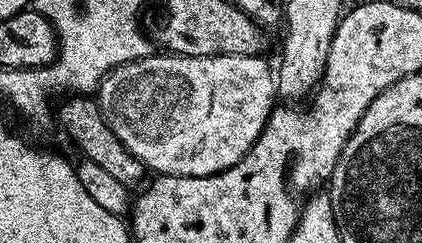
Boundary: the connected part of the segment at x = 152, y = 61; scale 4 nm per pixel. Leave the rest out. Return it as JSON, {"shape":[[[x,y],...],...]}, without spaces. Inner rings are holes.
{"shape":[[[150,54],[141,60],[132,60],[126,64],[121,64],[115,70],[111,70],[101,80],[101,87],[95,93],[95,99],[101,109],[101,115],[109,129],[139,158],[144,162],[146,169],[163,176],[210,176],[216,172],[227,170],[231,166],[238,164],[251,150],[251,146],[259,138],[259,134],[265,129],[265,123],[269,120],[269,115],[273,113],[275,107],[275,97],[277,96],[277,86],[275,83],[275,72],[267,61],[258,56],[217,56],[217,57],[187,57],[176,54],[162,54],[156,56]]]}

